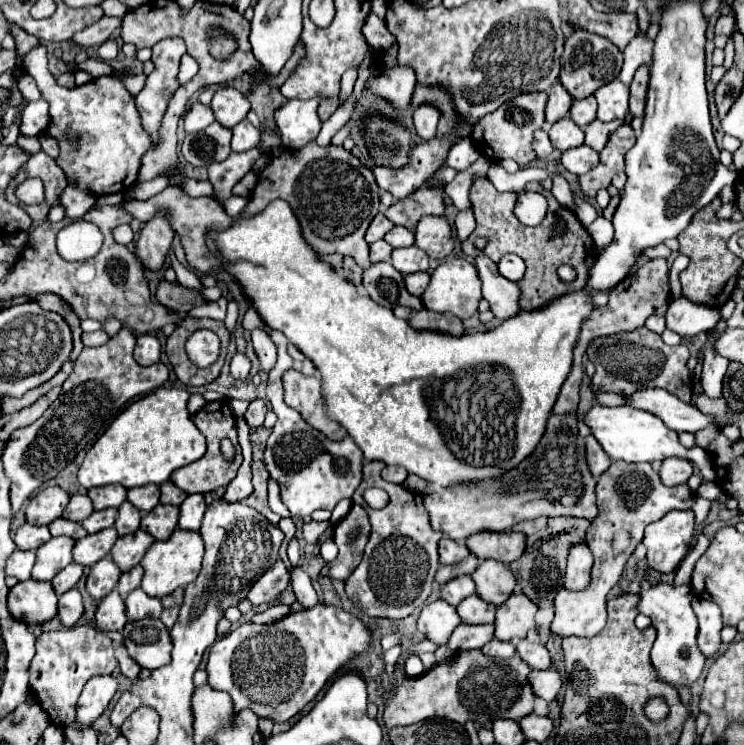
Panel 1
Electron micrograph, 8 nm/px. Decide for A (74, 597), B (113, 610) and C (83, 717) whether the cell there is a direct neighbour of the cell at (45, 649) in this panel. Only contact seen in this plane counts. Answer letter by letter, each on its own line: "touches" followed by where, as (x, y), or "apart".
A: touches (71, 626)
B: touches (99, 629)
C: touches (82, 689)

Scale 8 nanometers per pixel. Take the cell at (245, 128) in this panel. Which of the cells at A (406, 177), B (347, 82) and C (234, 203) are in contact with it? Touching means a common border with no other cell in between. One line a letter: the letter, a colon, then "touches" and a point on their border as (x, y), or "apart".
A: apart
B: apart
C: apart

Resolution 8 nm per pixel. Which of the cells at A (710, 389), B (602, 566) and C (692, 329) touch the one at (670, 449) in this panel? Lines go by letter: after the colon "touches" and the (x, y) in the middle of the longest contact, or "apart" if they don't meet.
A: apart
B: touches (634, 462)
C: apart

